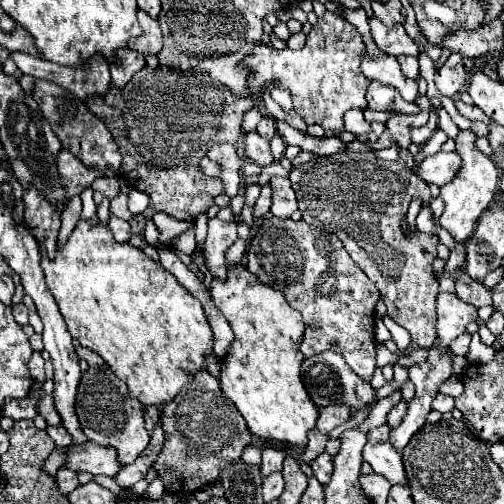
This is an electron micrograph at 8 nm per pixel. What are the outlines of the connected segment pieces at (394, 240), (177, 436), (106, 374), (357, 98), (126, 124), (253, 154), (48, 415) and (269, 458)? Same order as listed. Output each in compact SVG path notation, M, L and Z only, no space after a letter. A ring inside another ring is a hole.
M372 152L312 158L292 170L290 182L298 196L302 220L336 234L346 252L380 290L388 316L410 332L412 344L430 348L436 340L438 278L432 272L432 262L438 236L418 230L412 230L412 236L404 236L400 228L400 218L412 198L418 196L422 202L430 202L428 184L418 180L402 160L380 160Z
M208 370L196 372L194 382L190 382L170 404L164 406L162 426L166 442L154 466L158 476L164 480L166 490L176 494L196 492L208 482L218 482L226 464L238 460L244 446L252 440L242 414L234 408L234 404L230 404L230 400L226 400L218 380Z
M102 364L100 368L90 366L82 372L76 396L76 416L86 438L94 444L114 446L122 464L132 464L136 456L148 446L150 434L144 428L144 404L138 404L138 400L128 394L126 382L118 380L118 376L110 372L108 364Z
M326 10L322 18L318 18L318 22L312 26L308 40L304 44L304 48L300 50L290 50L290 48L282 48L276 50L270 44L266 44L264 40L258 40L250 52L250 56L246 56L246 64L250 64L250 68L254 68L254 76L250 76L250 96L252 98L262 98L264 90L268 84L276 82L278 88L284 88L292 94L294 100L294 112L298 112L298 116L308 124L320 124L324 130L342 130L342 116L346 110L352 108L366 108L366 88L370 84L370 80L362 74L360 70L360 56L364 52L364 42L362 36L358 34L358 30L348 24L344 18L340 18L338 14Z
M150 68L136 72L124 88L110 86L106 96L88 96L88 108L100 116L100 120L110 128L118 150L122 154L122 176L132 188L150 194L150 206L146 212L138 214L132 224L132 234L144 234L144 220L152 218L156 212L166 212L178 220L196 220L198 214L206 212L214 202L214 196L224 194L224 184L220 178L210 178L200 172L200 160L206 150L220 142L236 144L240 134L242 116L254 106L250 96L234 96L224 84L210 80L210 76L194 72L174 72L172 68Z
M250 132L246 136L246 156L260 166L268 166L274 162L270 152L270 142L262 138L258 132Z
M42 394L40 396L40 402L38 402L38 412L46 418L46 422L48 424L60 424L60 416L58 416L58 410L54 408L54 400L52 400L52 396L48 396L48 394Z
M264 448L262 450L262 476L266 478L268 474L282 470L284 456L286 452L282 448Z

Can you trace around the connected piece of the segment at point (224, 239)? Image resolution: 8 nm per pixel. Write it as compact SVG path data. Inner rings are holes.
M210 218L208 236L204 242L206 250L206 266L220 280L226 278L226 250L236 240L236 222L222 222L218 218Z

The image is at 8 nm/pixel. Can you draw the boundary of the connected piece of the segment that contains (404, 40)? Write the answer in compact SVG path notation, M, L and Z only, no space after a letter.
M370 16L368 24L372 28L372 38L380 50L394 54L394 56L400 56L400 54L418 56L420 54L420 48L412 42L412 38L406 34L402 24L394 24L392 28L388 28L376 16Z

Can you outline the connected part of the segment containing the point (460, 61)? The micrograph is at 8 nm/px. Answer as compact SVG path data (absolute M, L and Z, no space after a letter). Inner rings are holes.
M456 52L450 54L448 60L436 72L438 92L442 96L448 96L448 98L456 96L462 90L472 68L474 68L474 60L462 56L462 54L456 54Z

